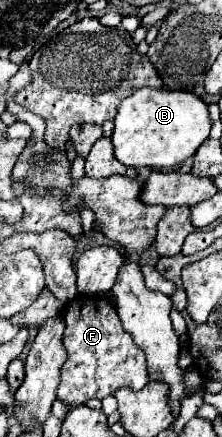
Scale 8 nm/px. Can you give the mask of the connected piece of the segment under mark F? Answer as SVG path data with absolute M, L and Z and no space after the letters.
M79 296L67 302L61 310L61 318L65 322L65 332L63 332L63 346L67 350L67 362L61 366L61 382L57 388L57 398L63 400L69 406L85 404L91 398L103 400L105 396L113 394L117 388L133 388L139 390L149 382L147 376L147 366L145 366L145 354L141 352L139 346L135 346L131 334L127 334L119 322L115 306L105 300L105 298L95 298L95 296Z

